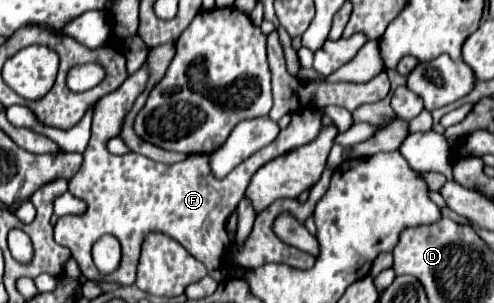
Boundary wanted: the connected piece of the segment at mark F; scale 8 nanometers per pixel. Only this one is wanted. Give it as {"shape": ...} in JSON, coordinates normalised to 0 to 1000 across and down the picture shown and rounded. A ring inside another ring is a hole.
{"shape":[[[285,218],[269,251],[261,251],[233,304],[217,310],[192,343],[184,462],[176,495],[168,502],[164,561],[140,594],[140,634],[176,673],[168,706],[123,713],[111,739],[107,785],[119,812],[144,825],[144,845],[156,858],[164,904],[200,937],[241,937],[265,944],[277,924],[277,865],[285,792],[298,766],[322,759],[354,785],[391,851],[419,878],[423,911],[439,931],[455,917],[451,845],[468,805],[460,779],[460,719],[476,700],[484,660],[492,653],[508,581],[536,535],[589,502],[601,482],[630,469],[650,429],[650,370],[642,356],[609,356],[589,376],[589,403],[581,422],[565,436],[565,449],[520,508],[508,508],[496,535],[476,548],[455,587],[431,587],[423,561],[423,508],[387,508],[374,535],[362,541],[318,541],[281,508],[225,508],[213,475],[221,455],[241,449],[241,422],[249,409],[253,376],[265,363],[273,323],[289,304],[298,271],[298,224]],[[209,772],[229,772],[245,799],[245,871],[233,898],[204,911],[184,851],[184,812]]]}

